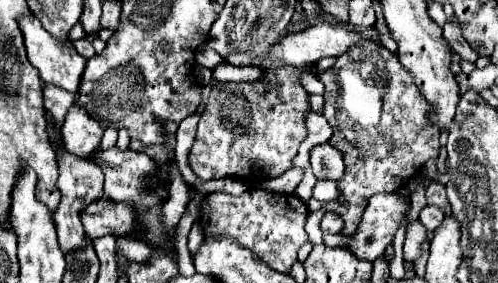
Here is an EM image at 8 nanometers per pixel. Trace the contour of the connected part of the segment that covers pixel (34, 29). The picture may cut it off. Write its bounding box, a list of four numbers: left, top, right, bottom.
[18,17,86,95]

